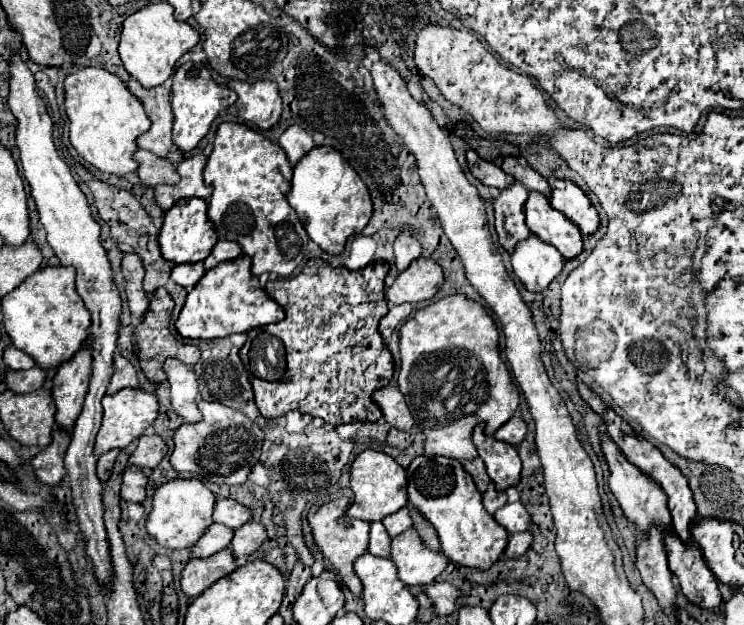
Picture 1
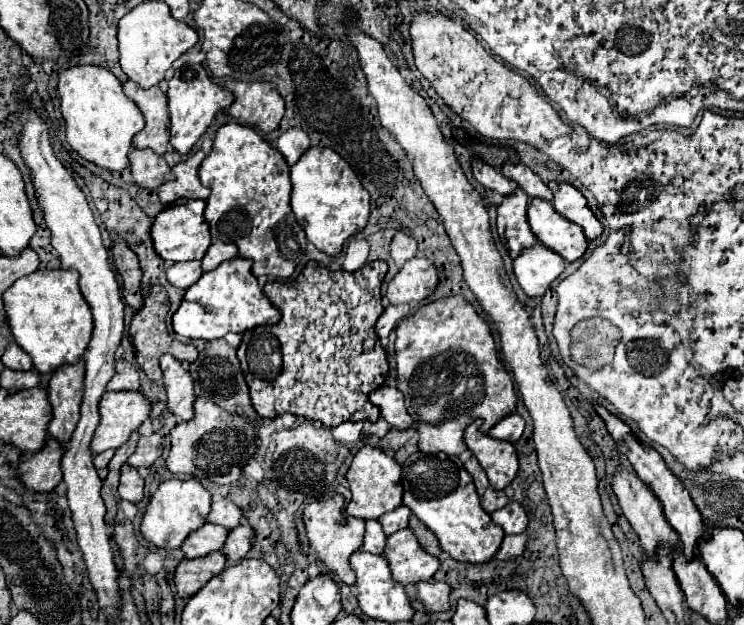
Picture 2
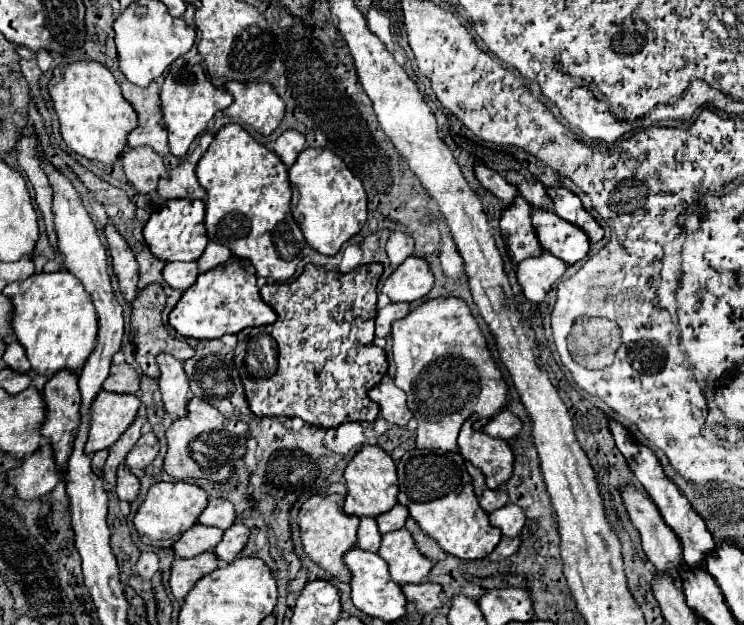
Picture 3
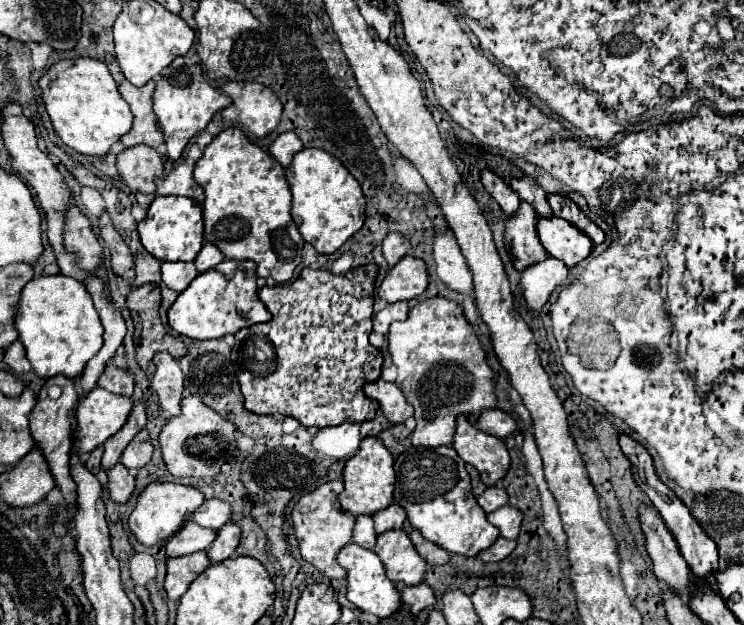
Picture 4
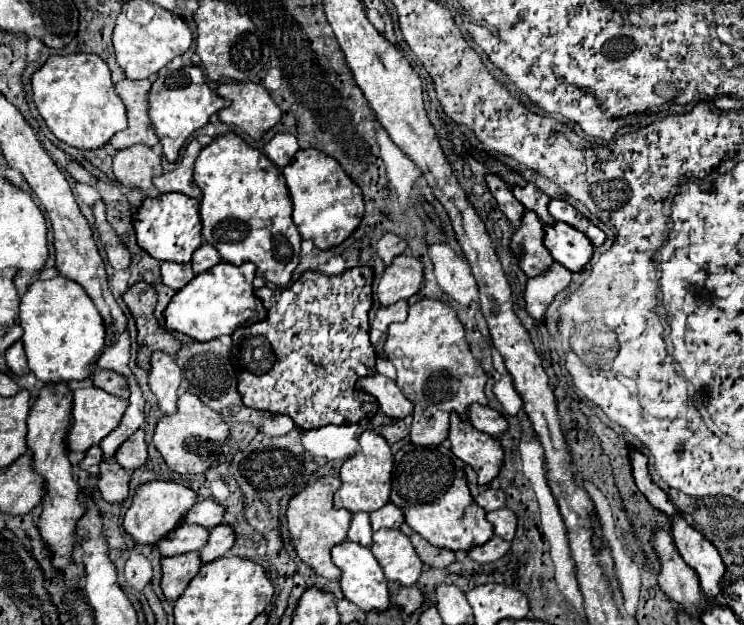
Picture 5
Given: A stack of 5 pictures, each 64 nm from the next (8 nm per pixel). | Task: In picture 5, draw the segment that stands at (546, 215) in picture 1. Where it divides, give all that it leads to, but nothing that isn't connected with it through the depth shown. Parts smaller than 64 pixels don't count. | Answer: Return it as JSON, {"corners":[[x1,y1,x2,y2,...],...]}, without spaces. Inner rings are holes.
{"corners":[[554,222,552,226,544,224,544,246,550,250,552,258,570,272,580,272,584,264,590,262,594,250,584,234,564,222]]}

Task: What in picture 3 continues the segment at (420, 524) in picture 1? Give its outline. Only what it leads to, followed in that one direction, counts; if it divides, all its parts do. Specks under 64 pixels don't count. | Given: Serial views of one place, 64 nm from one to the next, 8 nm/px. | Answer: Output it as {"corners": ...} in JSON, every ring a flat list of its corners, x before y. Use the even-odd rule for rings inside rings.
{"corners":[[412,518,406,520,406,528,408,528,408,532,412,534,412,538,416,540,416,546,420,548,420,552,422,552,424,556,428,556,428,558,434,560,434,562,446,558,446,552,436,544,436,540,432,540,428,534,424,534]]}

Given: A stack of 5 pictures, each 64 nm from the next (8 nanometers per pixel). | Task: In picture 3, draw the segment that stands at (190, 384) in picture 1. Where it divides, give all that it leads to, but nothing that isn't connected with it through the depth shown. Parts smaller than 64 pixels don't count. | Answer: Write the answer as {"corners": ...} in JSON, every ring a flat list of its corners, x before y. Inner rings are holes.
{"corners":[[160,354,158,366,162,372,162,376,158,378,158,384,162,390,164,408,174,418,184,418,188,412,186,406,188,406,188,390,190,390,184,364,170,354]]}

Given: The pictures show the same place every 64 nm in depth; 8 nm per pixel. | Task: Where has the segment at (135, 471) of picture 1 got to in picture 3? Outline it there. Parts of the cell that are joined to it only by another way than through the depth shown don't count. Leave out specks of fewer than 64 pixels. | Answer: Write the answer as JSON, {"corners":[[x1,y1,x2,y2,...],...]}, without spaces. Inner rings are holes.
{"corners":[[122,464,118,468,116,494,118,494,120,500,128,500,128,502,134,502,140,494,140,480,130,472,130,468,126,464]]}

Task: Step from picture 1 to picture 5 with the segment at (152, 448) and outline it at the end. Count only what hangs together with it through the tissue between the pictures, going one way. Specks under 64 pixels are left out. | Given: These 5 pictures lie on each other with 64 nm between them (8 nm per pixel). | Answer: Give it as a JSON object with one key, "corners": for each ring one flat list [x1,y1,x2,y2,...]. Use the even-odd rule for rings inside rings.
{"corners":[[136,430,116,452,116,458,114,458,122,468,128,468,128,470,136,470,140,466,146,464,148,460,148,444,144,440,144,430]]}

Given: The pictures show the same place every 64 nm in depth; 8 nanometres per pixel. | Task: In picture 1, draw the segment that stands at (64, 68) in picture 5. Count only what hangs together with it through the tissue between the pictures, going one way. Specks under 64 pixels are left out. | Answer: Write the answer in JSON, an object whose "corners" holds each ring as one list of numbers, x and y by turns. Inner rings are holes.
{"corners":[[82,68,64,80,66,114,70,118,70,142,76,152,108,174,130,174,138,170,134,160,136,138,148,132,150,120,142,102,128,92,128,86,102,68]]}

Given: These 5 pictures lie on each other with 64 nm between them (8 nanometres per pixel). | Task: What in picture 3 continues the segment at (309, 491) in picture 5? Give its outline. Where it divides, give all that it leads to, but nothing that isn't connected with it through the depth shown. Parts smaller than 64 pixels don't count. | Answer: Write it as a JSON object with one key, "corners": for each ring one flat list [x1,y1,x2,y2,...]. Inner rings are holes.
{"corners":[[332,484,330,494,316,494,312,498,308,498,300,508,298,522,300,522,304,552,318,566,322,566,326,572,330,572,334,578,338,578,340,582,348,582,350,572,342,562,344,562,344,554,356,546,356,540,358,540,356,532,358,532,360,518,348,516,342,510,342,502,344,502,342,494,344,494,344,486,342,484]]}

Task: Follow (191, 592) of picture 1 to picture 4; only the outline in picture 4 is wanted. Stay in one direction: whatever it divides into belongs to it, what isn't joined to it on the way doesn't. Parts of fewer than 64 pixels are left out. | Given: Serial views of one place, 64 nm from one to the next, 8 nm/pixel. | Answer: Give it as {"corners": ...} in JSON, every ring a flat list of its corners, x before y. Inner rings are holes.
{"corners":[[196,552,180,558,170,558,168,560,168,574,164,580,164,588,170,600,180,600,182,594,188,590,188,586,204,572,212,562,208,560,206,552]]}

